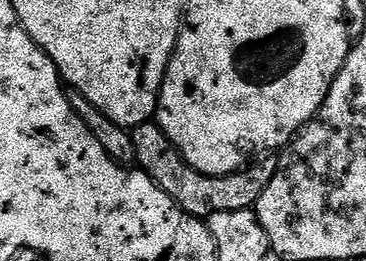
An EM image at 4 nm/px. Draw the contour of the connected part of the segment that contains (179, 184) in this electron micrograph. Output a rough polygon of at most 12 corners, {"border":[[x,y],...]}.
{"border":[[157,121],[133,127],[137,169],[208,220],[257,207],[278,170],[262,156],[213,178],[184,161]]}

